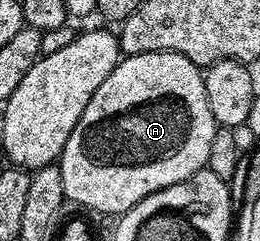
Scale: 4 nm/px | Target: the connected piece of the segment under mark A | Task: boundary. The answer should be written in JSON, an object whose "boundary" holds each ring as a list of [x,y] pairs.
{"boundary":[[[176,52],[123,57],[108,80],[96,88],[92,100],[88,100],[84,116],[80,116],[62,149],[60,165],[67,199],[102,214],[121,216],[140,204],[140,200],[152,196],[152,192],[180,184],[203,169],[215,129],[212,108],[208,108],[206,80],[203,71],[192,60]]]}

